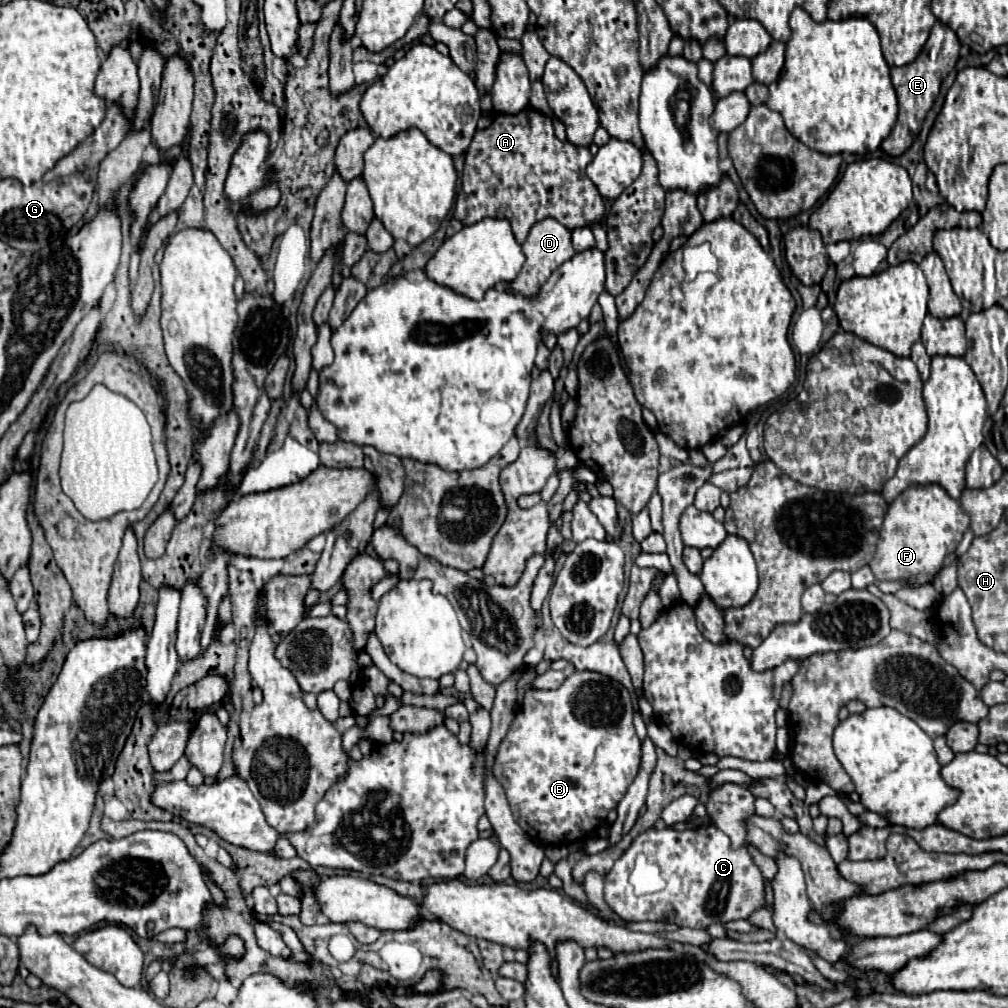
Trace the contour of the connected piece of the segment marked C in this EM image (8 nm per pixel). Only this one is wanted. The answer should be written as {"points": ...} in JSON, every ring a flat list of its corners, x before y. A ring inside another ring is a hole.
{"points":[[655,825,639,833,629,849,605,875,605,901,609,909,625,921,661,921,677,927,707,929,713,923,749,919,765,907,765,877,755,865,747,845,731,847,729,835,719,827,695,827,677,831,669,825]]}

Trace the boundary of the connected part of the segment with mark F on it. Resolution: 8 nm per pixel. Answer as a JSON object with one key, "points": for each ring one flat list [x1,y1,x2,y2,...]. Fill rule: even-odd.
{"points":[[913,485,889,505,877,551,869,567,879,581,915,579,915,585,931,583,941,569,943,557,955,551,967,529,969,515,961,509,959,501,945,493,945,489,939,485]]}

